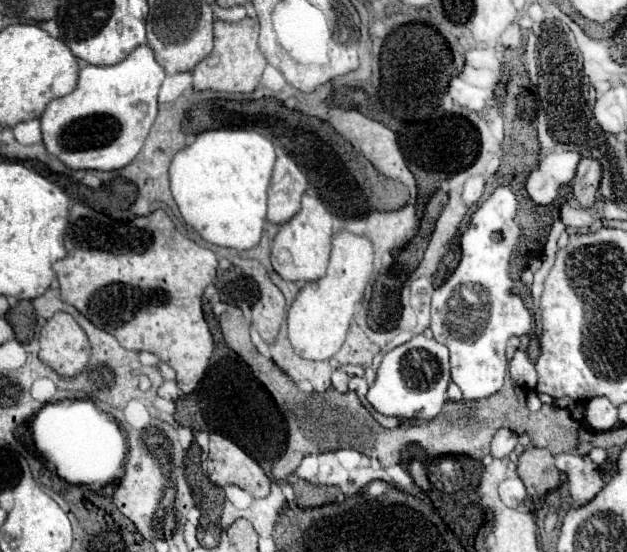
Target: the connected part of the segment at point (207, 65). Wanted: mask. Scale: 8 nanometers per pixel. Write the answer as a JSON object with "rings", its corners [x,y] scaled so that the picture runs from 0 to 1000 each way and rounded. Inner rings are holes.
{"rings":[[[388,33],[384,40],[343,40],[343,87],[340,94],[311,120],[311,159],[337,159],[349,167],[404,167],[423,127],[423,101],[410,83],[413,40],[410,33]],[[333,130],[333,134],[327,134]]]}

